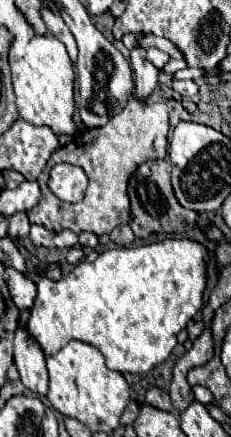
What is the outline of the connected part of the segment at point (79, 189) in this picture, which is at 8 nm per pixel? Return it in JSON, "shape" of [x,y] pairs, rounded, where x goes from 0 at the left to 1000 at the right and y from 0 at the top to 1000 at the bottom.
{"shape":[[[221,389],[212,435],[281,462],[351,462],[377,430],[377,403],[351,389]]]}

